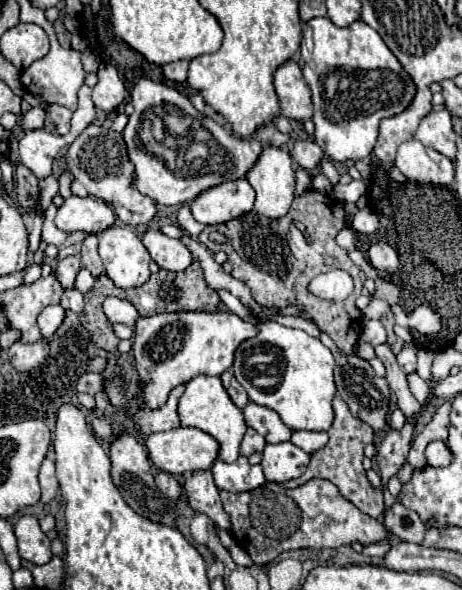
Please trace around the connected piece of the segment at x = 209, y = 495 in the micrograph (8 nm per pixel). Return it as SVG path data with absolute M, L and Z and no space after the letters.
M206 469L194 471L186 481L184 481L184 493L188 497L188 503L194 511L208 515L220 529L230 529L228 515L222 509L220 497L218 497L218 487L214 485L212 473Z

